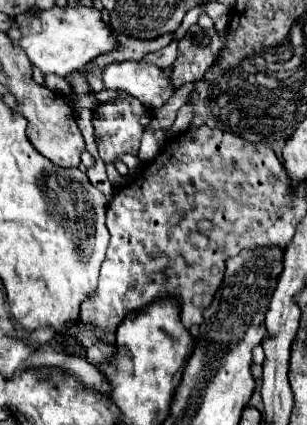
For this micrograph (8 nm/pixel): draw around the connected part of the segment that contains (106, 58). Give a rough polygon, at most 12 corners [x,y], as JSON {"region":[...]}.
{"region":[[117,35],[121,47],[99,55],[91,65],[101,71],[111,63],[141,61],[147,53],[171,43],[161,39],[129,39]]}

